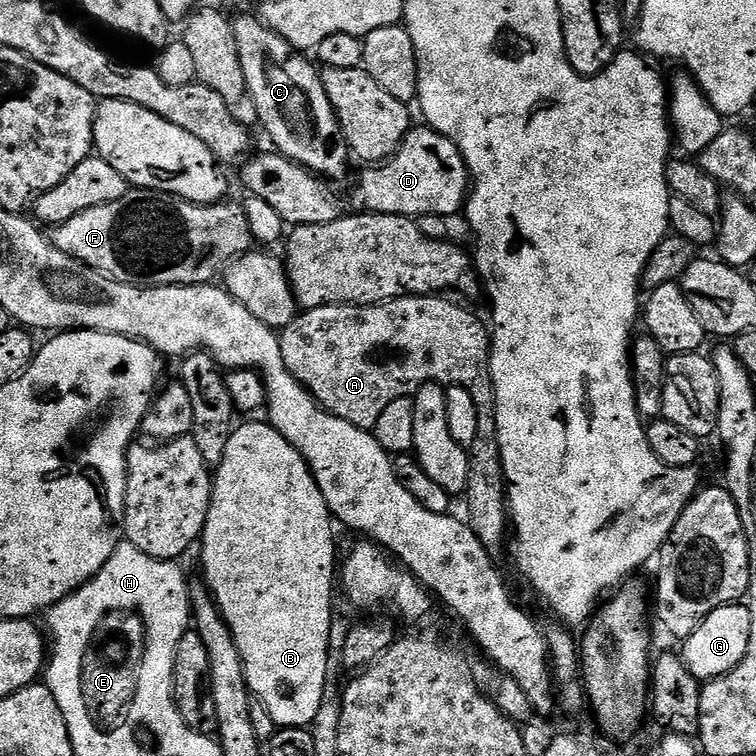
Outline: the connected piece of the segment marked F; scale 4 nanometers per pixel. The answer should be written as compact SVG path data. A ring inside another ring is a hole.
M130 190L118 202L92 206L51 229L50 239L62 254L101 272L114 282L139 288L165 288L171 284L211 284L224 269L246 252L253 251L254 241L239 203L192 204L162 192Z

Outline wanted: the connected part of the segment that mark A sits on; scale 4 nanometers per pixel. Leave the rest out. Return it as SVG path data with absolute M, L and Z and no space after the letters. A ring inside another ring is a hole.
M443 295L438 296L399 296L396 300L387 300L385 304L370 304L361 306L359 304L327 304L321 308L309 308L301 311L280 333L280 345L282 346L282 358L286 358L286 366L298 382L302 382L304 389L315 398L321 406L328 412L332 412L338 418L350 422L359 428L375 429L378 417L381 416L382 410L390 406L390 402L398 402L398 398L411 398L416 392L427 384L442 384L462 390L470 390L474 398L474 406L478 406L478 438L472 443L468 452L468 465L470 474L468 475L468 490L466 501L468 500L467 523L471 524L474 534L490 550L497 550L504 544L504 535L510 532L510 513L508 511L508 494L504 482L504 471L502 470L502 458L500 457L500 447L496 441L496 391L492 385L492 341L490 339L489 329L471 312L468 308L459 308L455 304L455 299L445 298Z

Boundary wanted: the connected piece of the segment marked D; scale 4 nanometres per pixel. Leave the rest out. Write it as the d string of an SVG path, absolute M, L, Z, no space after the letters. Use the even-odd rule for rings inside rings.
M427 126L409 128L406 138L389 160L363 170L352 192L352 200L360 207L357 209L365 213L453 218L459 212L461 215L470 191L468 167L458 146Z

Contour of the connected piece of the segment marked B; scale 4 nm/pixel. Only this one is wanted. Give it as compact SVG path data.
M267 422L241 423L233 432L229 444L226 445L226 458L222 458L220 467L214 472L212 501L202 537L202 545L204 544L202 580L216 599L220 614L238 646L238 654L242 658L249 692L270 710L270 718L274 718L274 722L280 728L308 728L318 714L318 706L322 706L322 694L326 690L326 658L330 642L330 626L334 619L332 584L334 588L338 580L338 556L336 560L336 540L332 537L332 524L334 525L334 517L326 506L326 498L322 498L322 490L318 490L302 454L298 454L298 450L294 450L294 446L290 446L290 442L286 442L286 438L282 438L282 434L278 434L278 430L271 424Z

